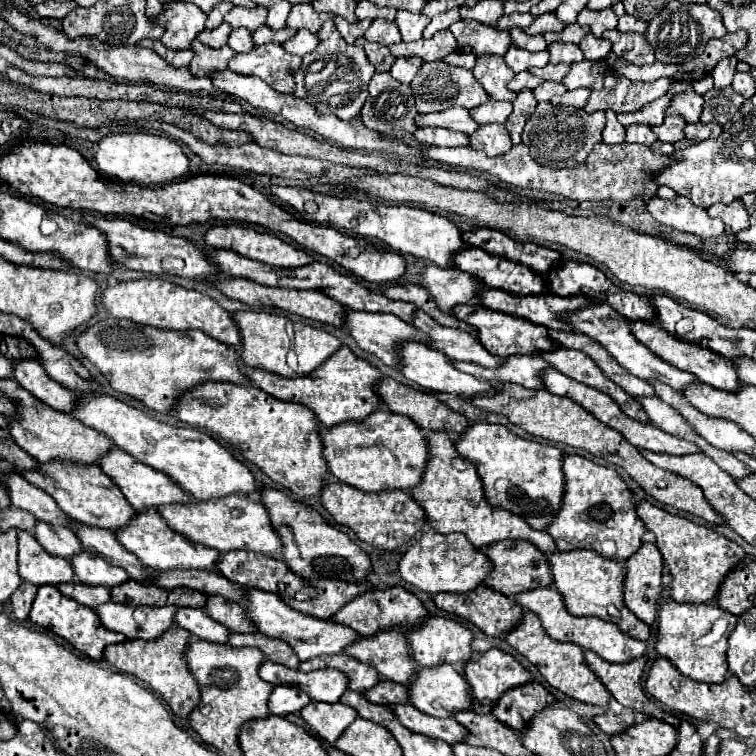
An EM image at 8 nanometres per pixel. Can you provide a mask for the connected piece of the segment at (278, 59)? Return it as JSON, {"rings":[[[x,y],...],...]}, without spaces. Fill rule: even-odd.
{"rings":[[[261,45],[251,53],[241,53],[231,59],[229,69],[239,75],[255,75],[267,81],[279,93],[293,93],[295,81],[293,75],[301,65],[299,55],[283,51],[281,45]]]}

